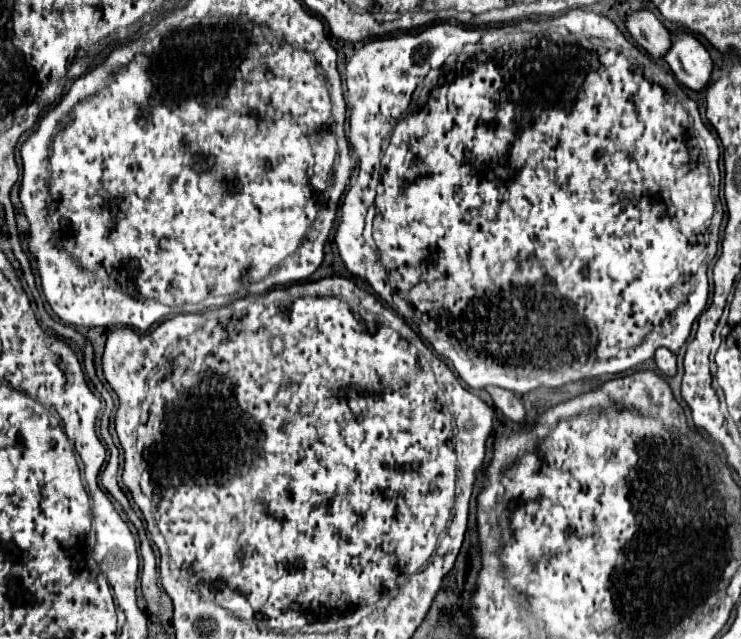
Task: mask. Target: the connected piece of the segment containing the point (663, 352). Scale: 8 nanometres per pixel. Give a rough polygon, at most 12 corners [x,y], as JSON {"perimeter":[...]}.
{"perimeter":[[659,348],[655,362],[665,376],[673,376],[677,368],[677,356]]}

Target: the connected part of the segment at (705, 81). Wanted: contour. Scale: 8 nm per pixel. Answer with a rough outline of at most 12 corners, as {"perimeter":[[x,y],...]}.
{"perimeter":[[691,34],[673,36],[665,60],[683,86],[709,86],[713,60]]}

